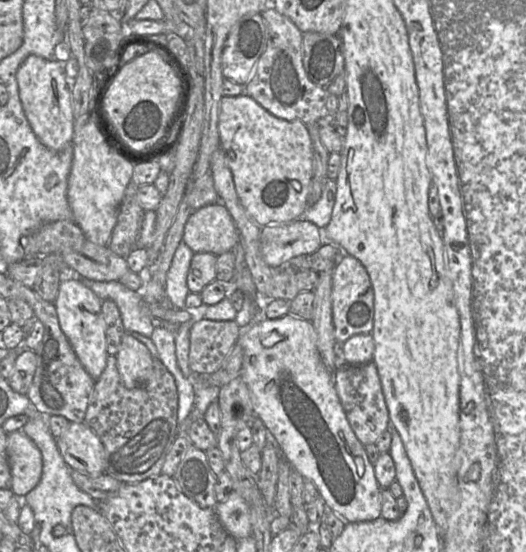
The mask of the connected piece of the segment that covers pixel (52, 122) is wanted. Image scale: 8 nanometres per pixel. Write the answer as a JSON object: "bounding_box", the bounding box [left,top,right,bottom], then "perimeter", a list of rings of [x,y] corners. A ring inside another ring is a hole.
{"bounding_box":[16,55,74,152],"perimeter":[[[30,55],[18,68],[16,79],[25,116],[38,140],[54,152],[61,151],[67,144],[71,144],[74,135],[71,92],[60,63]]]}

